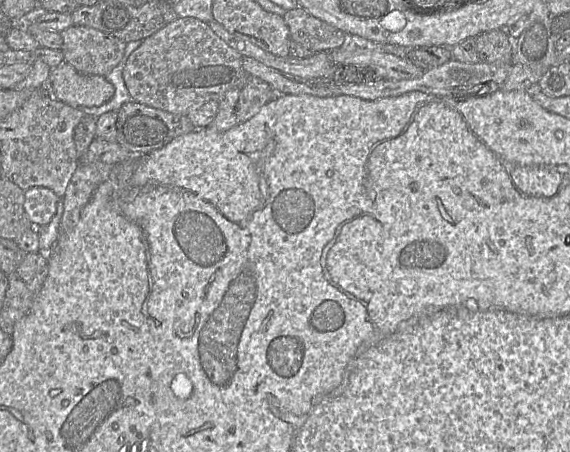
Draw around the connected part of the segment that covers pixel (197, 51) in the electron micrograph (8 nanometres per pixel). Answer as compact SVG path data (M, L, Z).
M193 17L177 18L145 38L127 59L123 78L132 100L174 114L187 115L226 91L243 87L249 76L242 67L242 55L228 46L207 23Z

